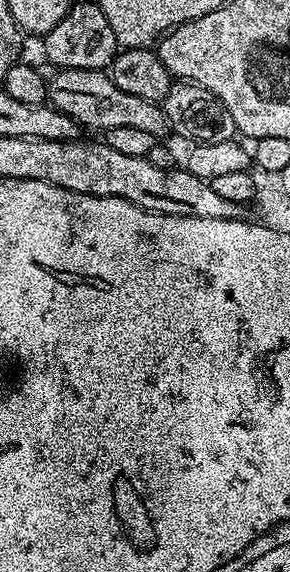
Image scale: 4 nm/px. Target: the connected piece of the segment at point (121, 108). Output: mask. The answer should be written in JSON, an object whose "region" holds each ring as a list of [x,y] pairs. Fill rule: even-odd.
{"region":[[[58,69],[48,82],[48,101],[85,128],[87,125],[90,129],[105,131],[112,127],[136,127],[139,131],[148,131],[155,139],[165,138],[168,133],[166,112],[159,102],[120,91],[112,83],[109,72],[100,69]]]}

